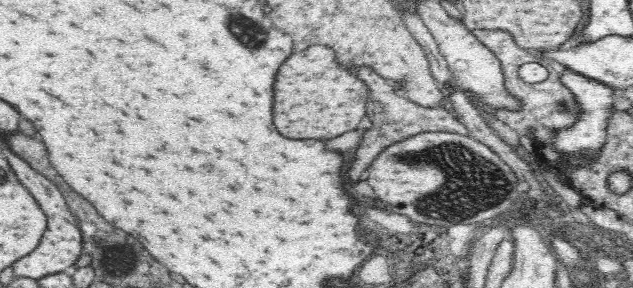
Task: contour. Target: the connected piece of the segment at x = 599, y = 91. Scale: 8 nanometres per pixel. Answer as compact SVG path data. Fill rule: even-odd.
M566 69L561 78L562 82L575 94L581 113L579 119L569 128L570 130L562 130L556 134L556 140L553 140L553 146L559 150L561 154L589 154L596 156L596 152L600 152L600 146L606 140L607 129L606 120L610 116L610 110L614 106L614 89L610 89L608 85L600 83L600 81L590 81L582 75L574 71Z

